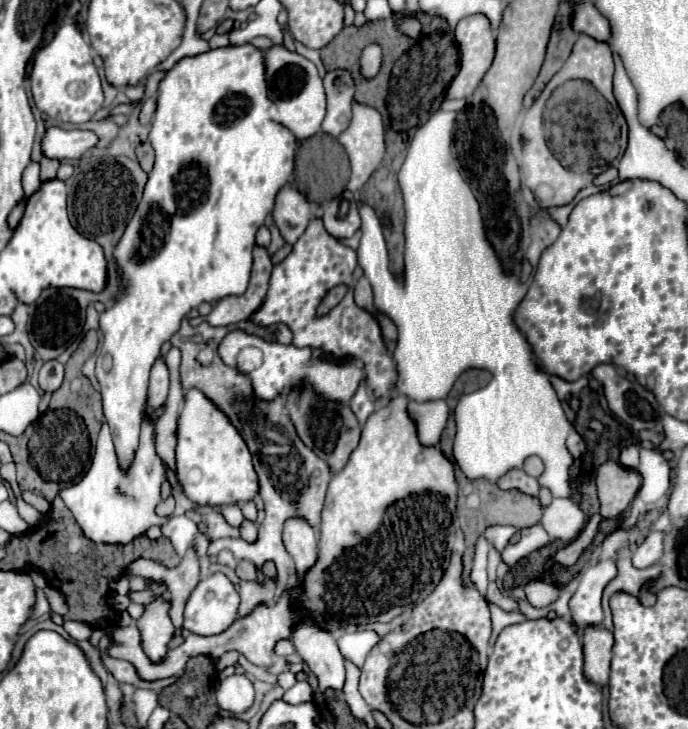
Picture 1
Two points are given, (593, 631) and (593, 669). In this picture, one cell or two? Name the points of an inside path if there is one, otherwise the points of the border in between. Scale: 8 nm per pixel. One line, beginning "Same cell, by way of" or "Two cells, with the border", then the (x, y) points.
Same cell, by way of (591, 650)

